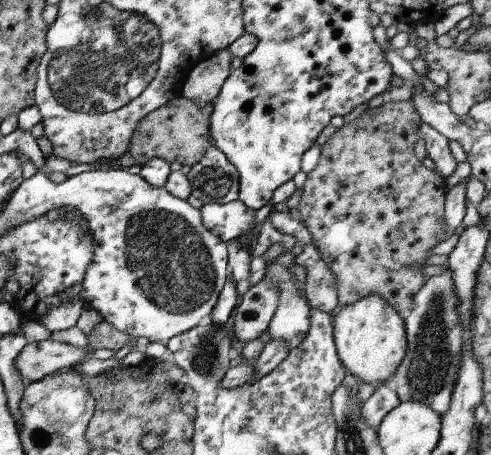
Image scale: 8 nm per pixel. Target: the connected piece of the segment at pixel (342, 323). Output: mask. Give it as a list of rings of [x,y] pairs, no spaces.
[[[369,294],[349,306],[341,307],[332,318],[332,335],[337,358],[347,375],[352,375],[357,384],[390,383],[405,352],[405,328],[403,316],[395,312],[377,294]]]

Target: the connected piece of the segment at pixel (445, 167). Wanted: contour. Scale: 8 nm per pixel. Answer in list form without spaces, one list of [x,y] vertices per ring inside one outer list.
[[[419,123],[417,126],[417,136],[423,140],[426,150],[426,156],[431,159],[434,164],[434,171],[445,180],[453,174],[455,170],[455,159],[453,158],[449,147],[448,140],[433,130],[427,124]]]

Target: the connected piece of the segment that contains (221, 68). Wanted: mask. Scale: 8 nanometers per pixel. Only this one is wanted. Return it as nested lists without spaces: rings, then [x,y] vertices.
[[[228,47],[200,60],[185,77],[179,96],[190,100],[199,108],[209,104],[219,94],[224,80],[229,76],[231,60]]]

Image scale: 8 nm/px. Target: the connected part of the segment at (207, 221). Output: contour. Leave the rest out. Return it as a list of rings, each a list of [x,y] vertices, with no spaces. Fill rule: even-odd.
[[[238,198],[228,203],[207,203],[200,207],[200,217],[202,225],[215,236],[221,239],[221,242],[227,242],[239,238],[241,234],[249,232],[253,220],[255,220],[255,210],[247,208]]]

